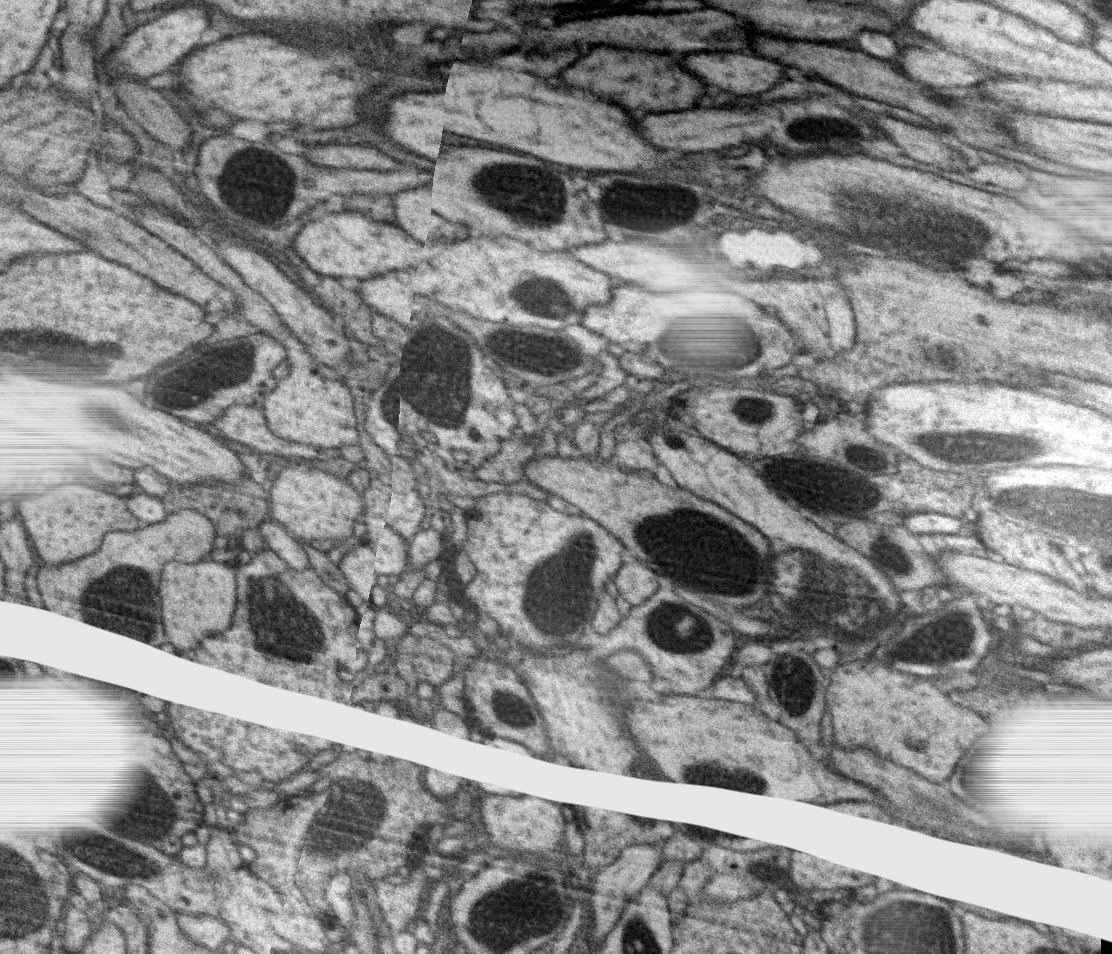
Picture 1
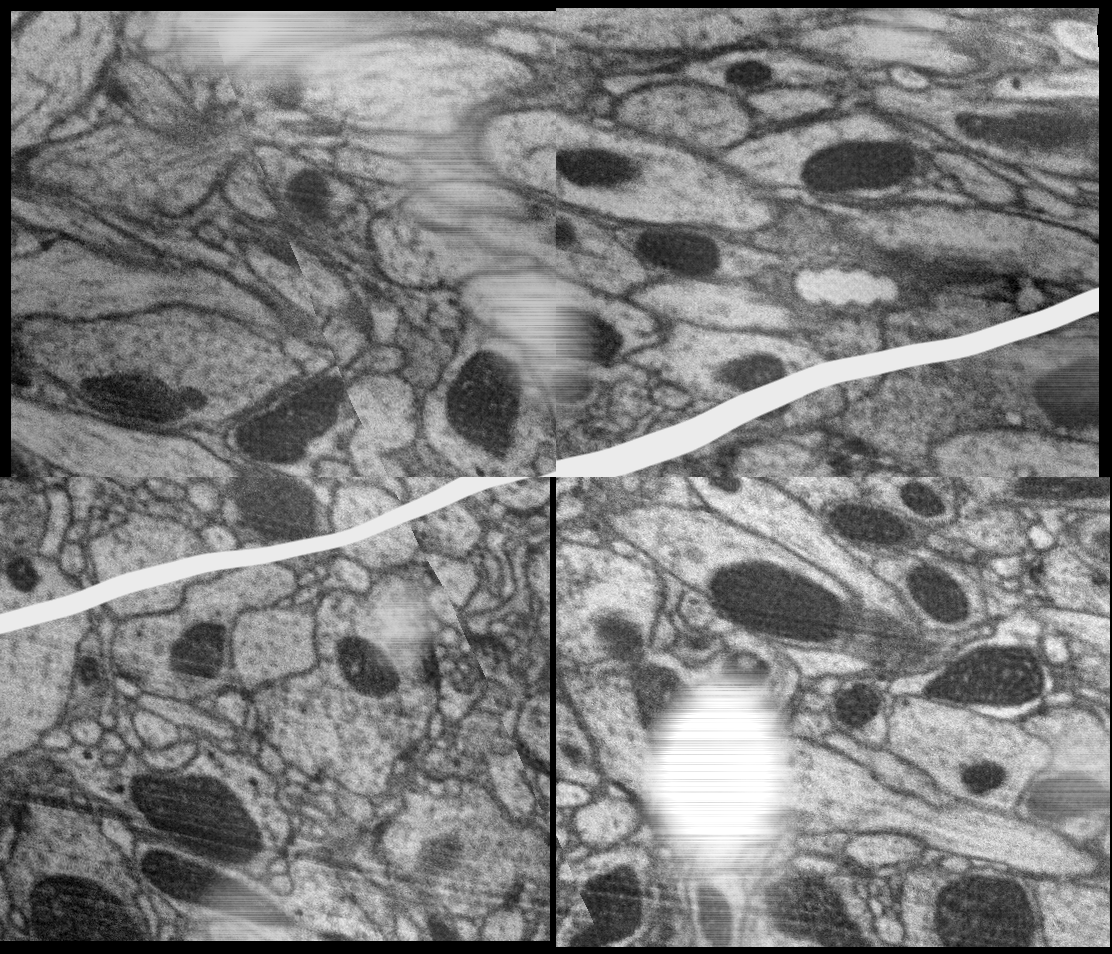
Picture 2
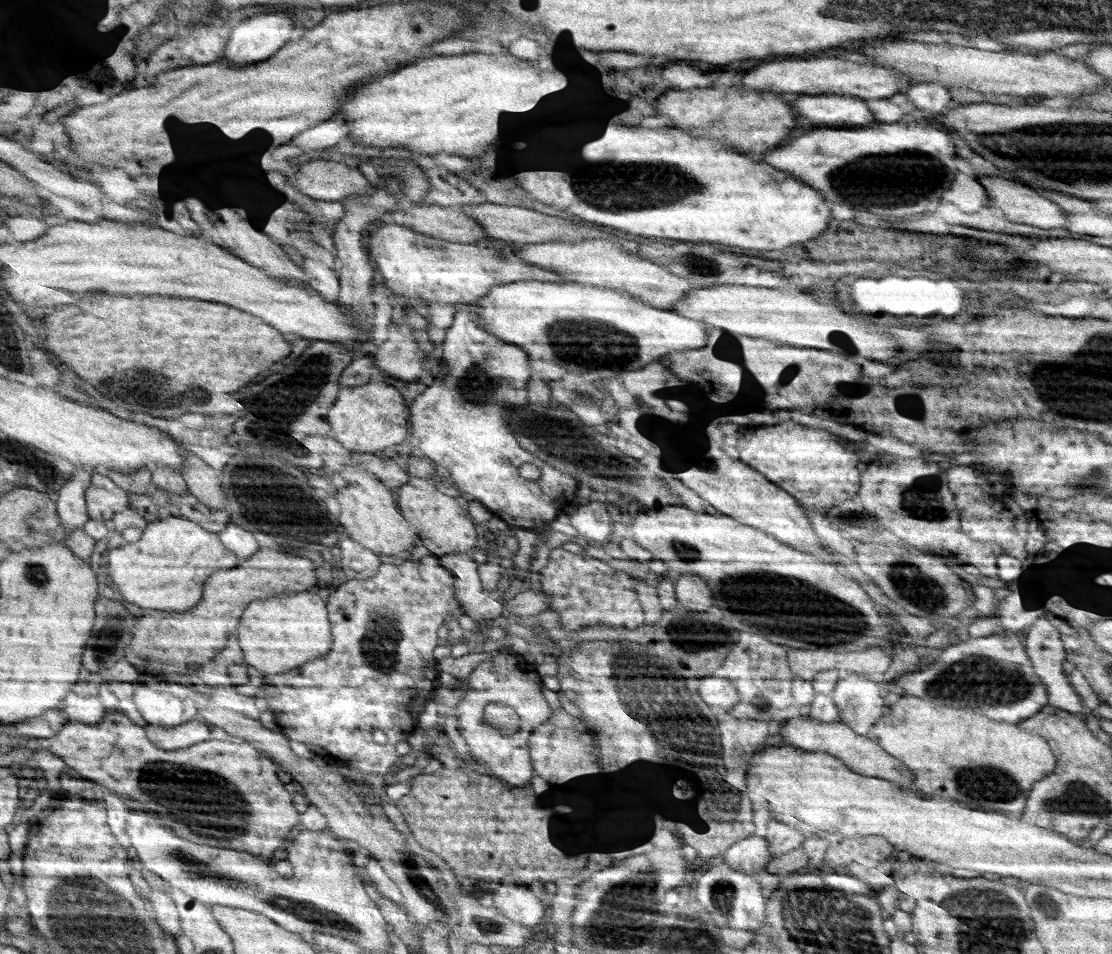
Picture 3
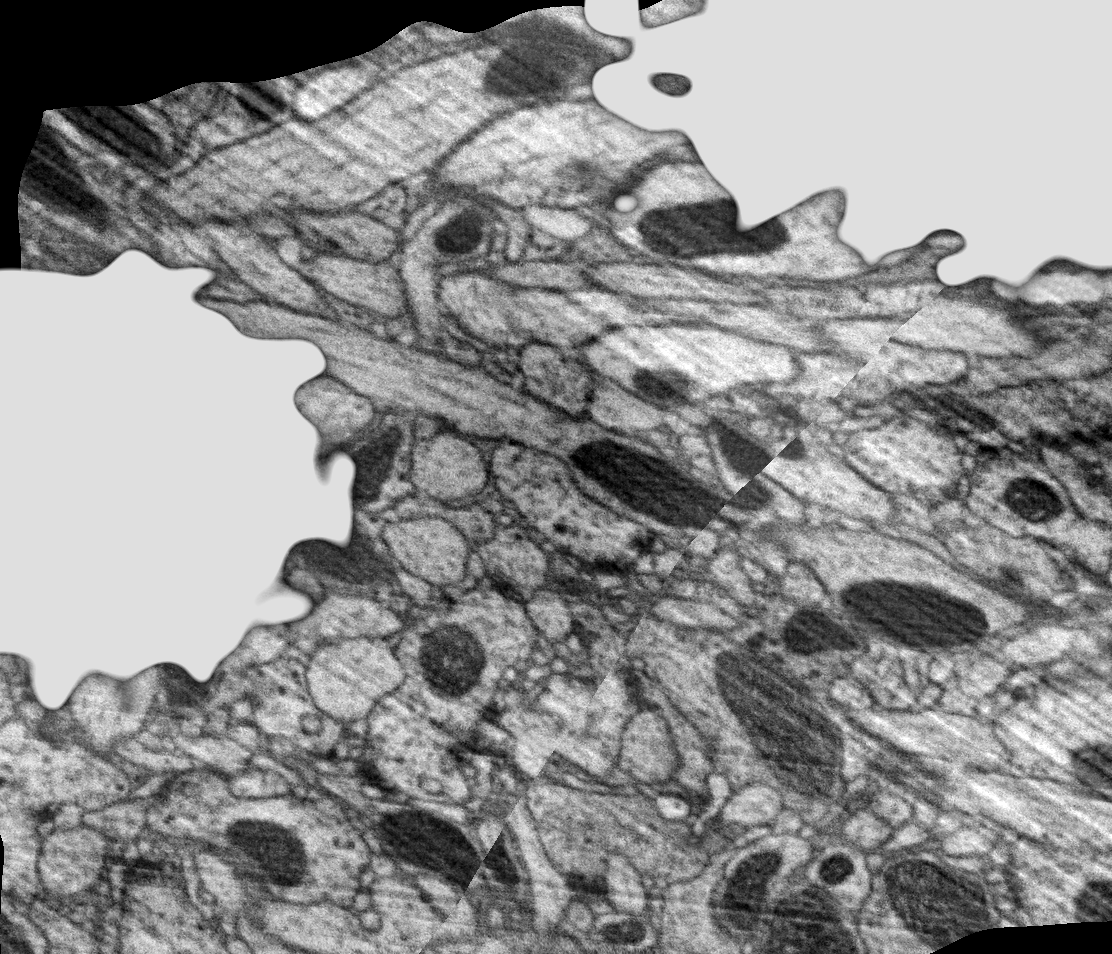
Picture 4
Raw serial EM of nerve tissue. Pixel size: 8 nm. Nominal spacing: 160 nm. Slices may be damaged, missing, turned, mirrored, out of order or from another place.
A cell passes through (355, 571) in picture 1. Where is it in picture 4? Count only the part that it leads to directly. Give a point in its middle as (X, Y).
(548, 610)

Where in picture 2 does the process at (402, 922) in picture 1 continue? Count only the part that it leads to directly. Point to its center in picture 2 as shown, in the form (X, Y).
(503, 932)

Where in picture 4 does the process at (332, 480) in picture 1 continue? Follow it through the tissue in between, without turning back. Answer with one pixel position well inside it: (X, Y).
(432, 548)

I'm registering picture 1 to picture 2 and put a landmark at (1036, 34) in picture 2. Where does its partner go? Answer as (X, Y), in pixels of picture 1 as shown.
(1018, 18)

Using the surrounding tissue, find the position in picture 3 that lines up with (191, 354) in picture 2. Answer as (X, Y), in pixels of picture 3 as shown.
(169, 338)

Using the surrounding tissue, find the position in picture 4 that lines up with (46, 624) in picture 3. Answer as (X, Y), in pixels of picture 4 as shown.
(116, 692)

